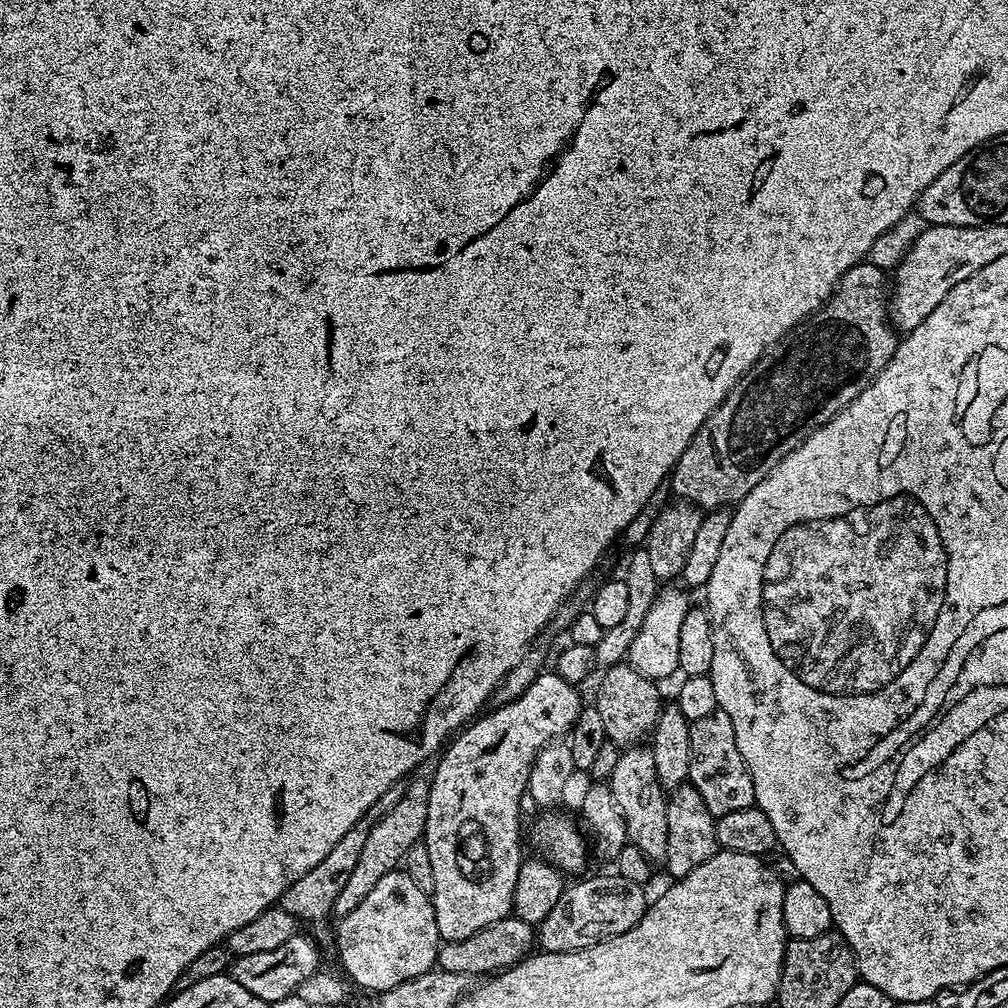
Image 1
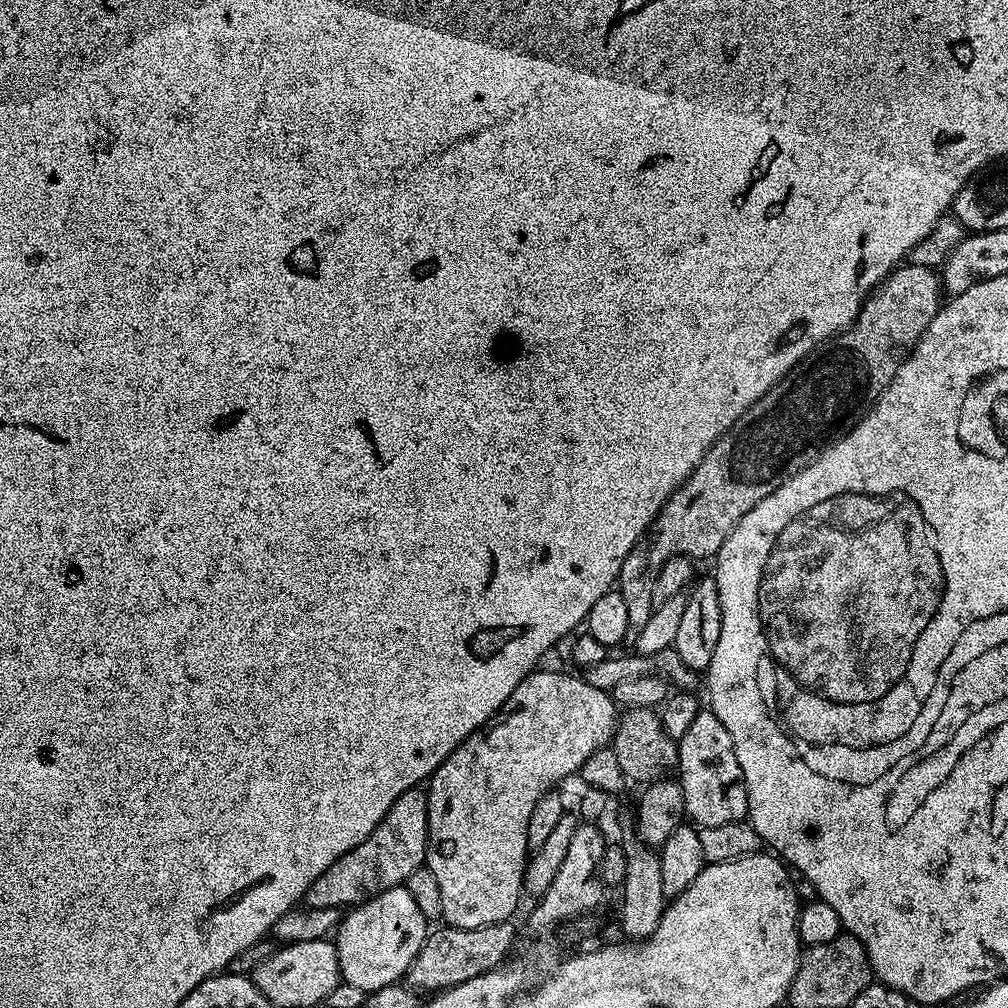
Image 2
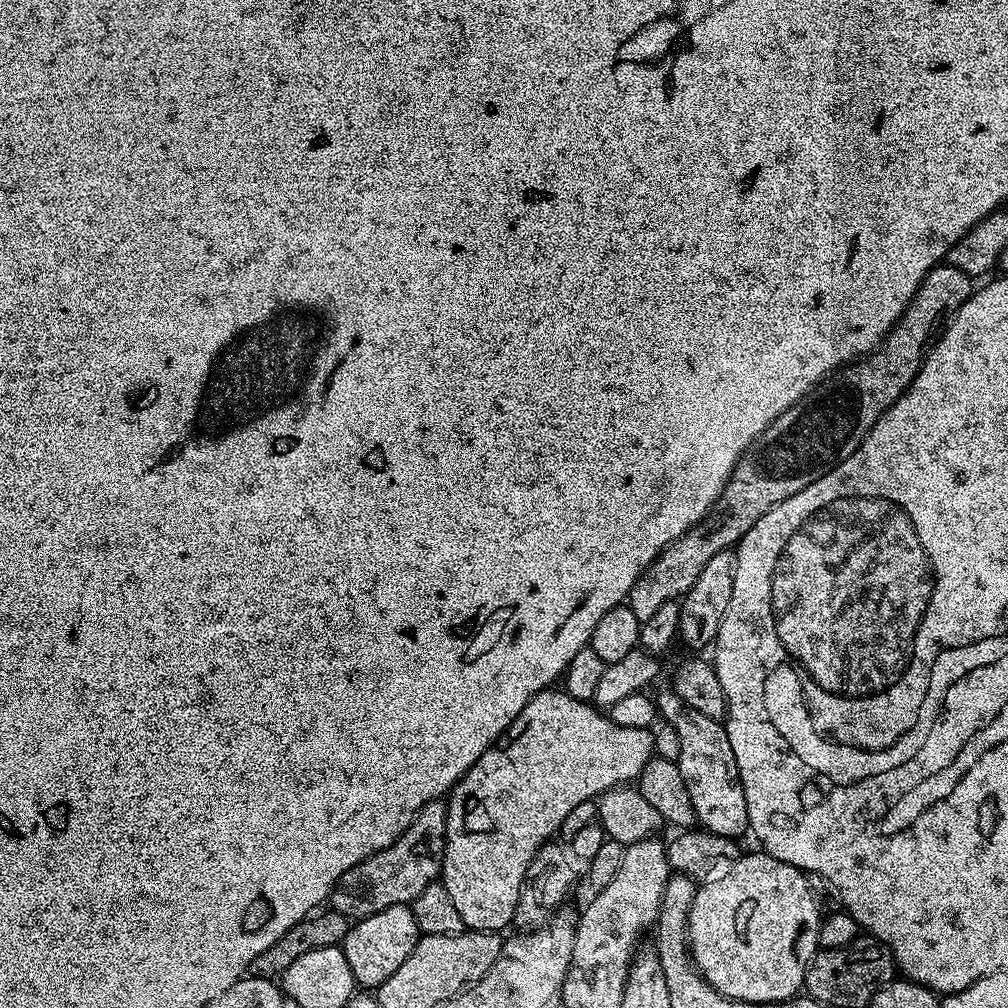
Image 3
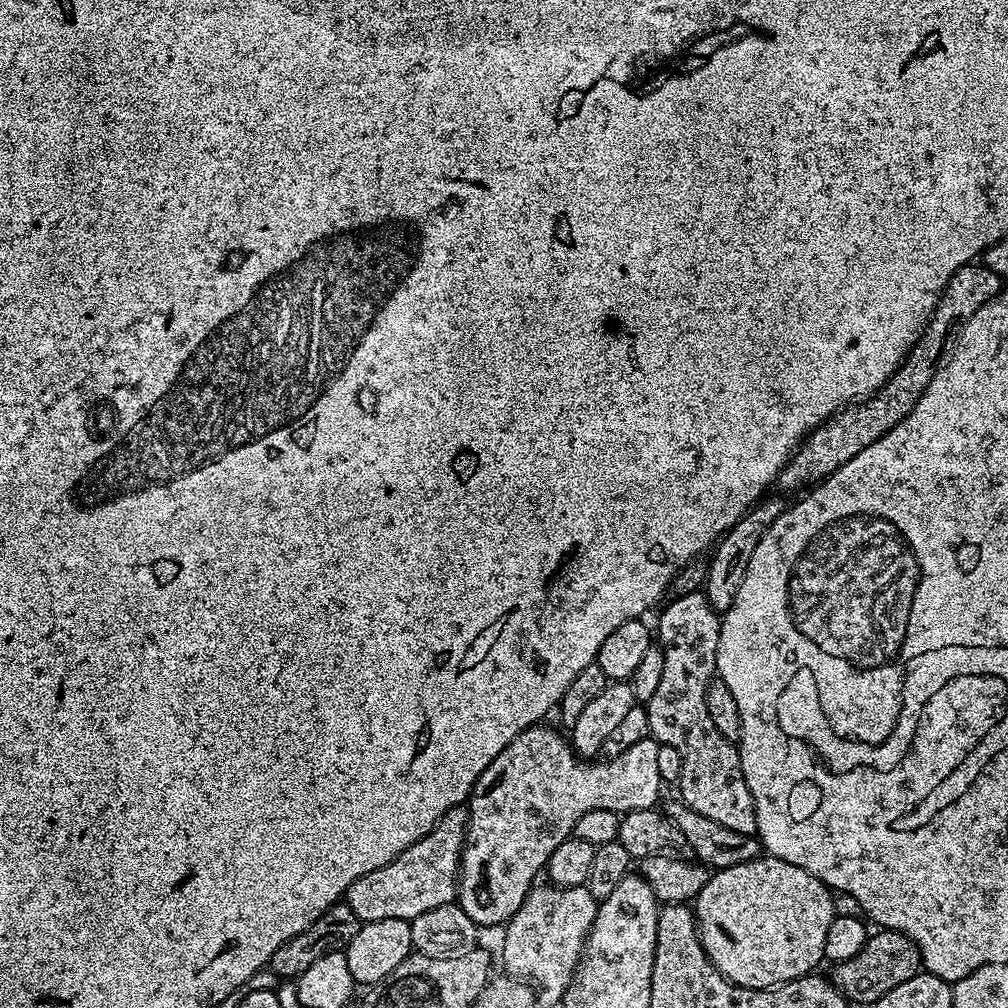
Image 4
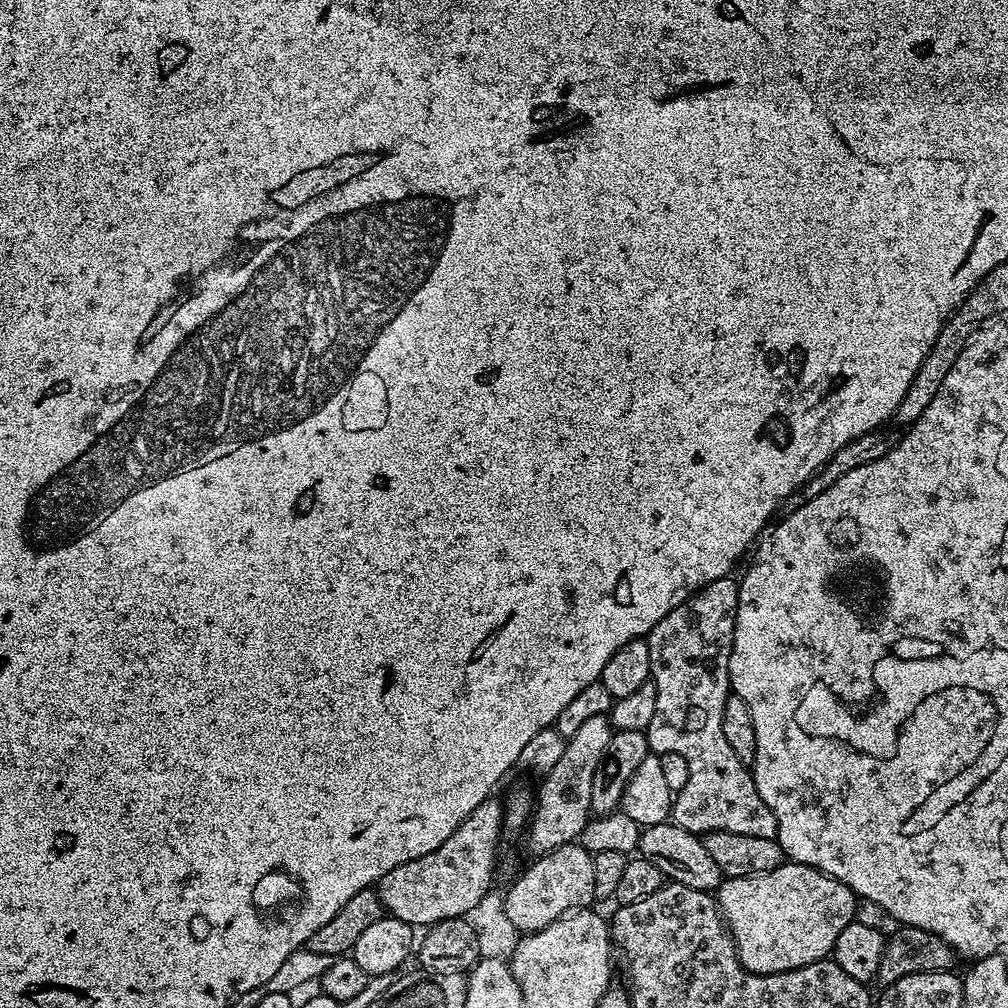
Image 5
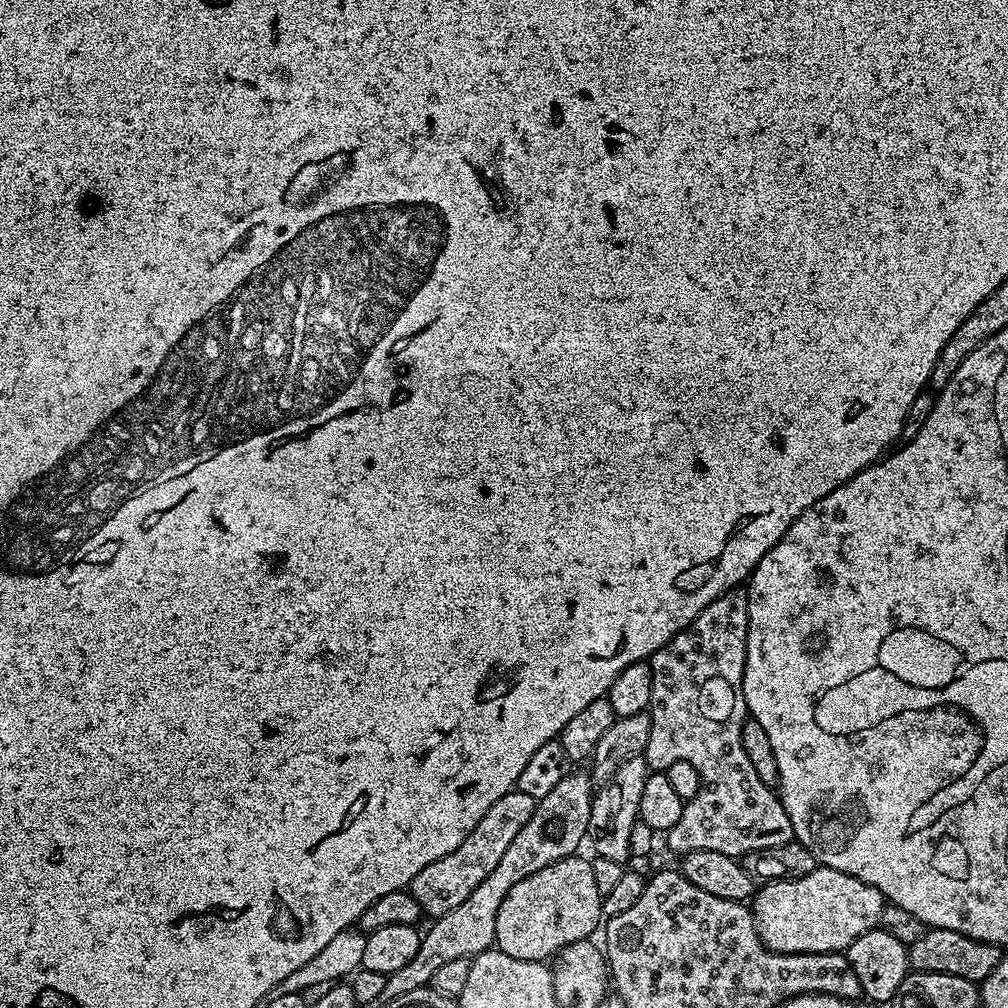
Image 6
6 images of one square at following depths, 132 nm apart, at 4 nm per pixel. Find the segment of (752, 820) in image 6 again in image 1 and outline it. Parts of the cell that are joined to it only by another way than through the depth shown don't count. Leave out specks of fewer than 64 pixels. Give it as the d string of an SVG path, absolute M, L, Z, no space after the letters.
M717 710L714 714L706 714L706 718L691 721L688 780L698 790L706 810L710 810L713 818L755 805L754 782L742 754L738 754L738 746L734 742L734 725L724 712Z

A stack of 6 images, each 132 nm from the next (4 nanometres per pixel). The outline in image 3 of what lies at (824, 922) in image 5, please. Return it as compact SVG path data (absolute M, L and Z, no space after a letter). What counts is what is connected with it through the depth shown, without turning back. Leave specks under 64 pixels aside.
M763 850L755 851L749 856L748 853L741 855L740 859L734 862L734 866L730 866L730 870L719 873L715 878L701 883L697 887L694 906L690 906L690 918L688 919L688 946L693 964L702 973L706 983L714 986L714 990L718 990L724 996L729 996L732 1000L750 1002L753 1006L772 1003L775 1005L779 1001L793 999L803 989L804 969L808 967L808 963L812 961L812 957L818 951L822 911L820 912L819 906L816 905L816 896L812 893L811 886L808 885L809 877L805 873L778 858L769 856Z

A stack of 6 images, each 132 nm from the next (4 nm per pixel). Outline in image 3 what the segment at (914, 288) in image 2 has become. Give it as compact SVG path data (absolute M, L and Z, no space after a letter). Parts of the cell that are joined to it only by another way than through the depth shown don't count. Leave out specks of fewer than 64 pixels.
M947 262L937 264L926 274L916 297L875 352L829 375L803 400L778 414L778 418L766 426L764 433L736 463L732 479L716 499L716 507L699 524L694 524L686 534L660 551L656 561L649 564L628 591L626 603L630 610L634 610L634 618L638 618L640 625L662 607L662 602L685 596L690 586L698 582L698 574L702 574L706 562L710 562L714 554L729 551L739 544L746 530L750 530L766 510L778 506L778 502L786 502L786 498L798 494L798 490L806 490L810 482L818 482L818 478L858 450L878 418L882 418L885 410L894 406L910 382L914 382L940 315L962 307L973 291L973 277Z

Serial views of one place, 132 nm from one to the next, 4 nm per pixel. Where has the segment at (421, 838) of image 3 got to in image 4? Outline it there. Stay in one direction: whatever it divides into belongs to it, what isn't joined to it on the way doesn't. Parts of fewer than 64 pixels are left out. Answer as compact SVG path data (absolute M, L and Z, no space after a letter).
M464 804L446 810L446 814L429 836L402 850L386 866L362 874L348 887L346 902L362 922L398 918L411 922L418 914L434 906L453 903L458 896L460 853L468 839L468 810Z

